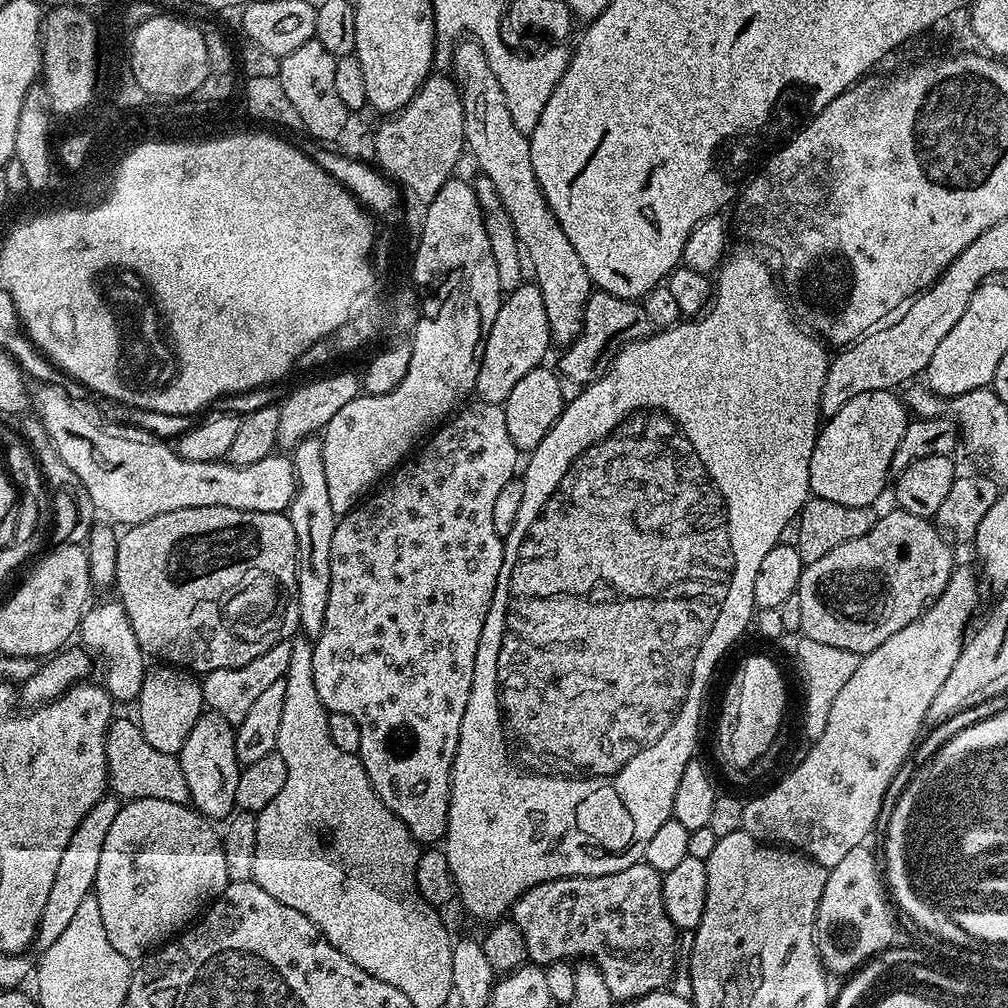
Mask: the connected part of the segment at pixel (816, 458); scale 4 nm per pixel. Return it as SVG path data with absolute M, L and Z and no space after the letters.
M874 390L866 394L858 394L858 398L850 398L850 402L846 402L846 406L842 406L842 410L838 410L838 414L827 417L823 421L822 427L816 433L816 445L814 446L814 454L810 454L810 482L808 483L811 495L817 500L825 500L826 502L842 502L842 506L872 506L877 502L876 499L884 492L884 487L889 487L890 473L892 472L892 459L894 458L894 450L898 450L898 442L902 442L902 434L906 434L906 426L910 419L910 413L906 407L905 401L896 397L895 391Z

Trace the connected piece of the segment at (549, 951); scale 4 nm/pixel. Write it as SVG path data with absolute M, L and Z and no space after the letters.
M643 862L635 864L634 866L626 866L626 870L618 870L614 874L602 874L601 876L563 876L561 880L551 880L550 882L542 882L538 886L534 886L528 892L523 892L521 896L513 902L512 907L510 909L510 919L513 924L518 926L518 930L522 930L522 938L526 938L526 954L528 955L528 960L531 963L537 966L547 966L553 964L554 962L562 962L563 960L567 960L569 962L584 962L591 961L591 963L596 964L598 966L598 970L602 970L602 978L606 978L606 986L610 990L610 994L612 995L613 1001L620 1002L620 1000L625 1000L625 1002L631 1002L633 1000L637 1000L638 998L642 998L646 994L650 994L651 992L658 992L664 989L667 989L669 985L672 983L672 978L676 973L676 965L678 963L678 957L676 957L676 936L678 936L678 930L672 924L670 918L666 914L666 906L662 900L662 888L664 886L664 882L662 879L662 873L658 870L654 870L654 866L650 866L649 864L645 864Z

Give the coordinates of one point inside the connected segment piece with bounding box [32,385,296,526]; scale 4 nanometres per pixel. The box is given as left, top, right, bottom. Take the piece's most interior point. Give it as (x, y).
(131, 480)

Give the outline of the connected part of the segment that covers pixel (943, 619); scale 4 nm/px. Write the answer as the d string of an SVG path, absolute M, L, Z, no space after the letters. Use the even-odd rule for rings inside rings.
M957 567L953 571L950 582L946 582L946 590L937 600L933 600L930 607L924 611L910 626L902 626L898 634L890 634L882 646L878 646L873 652L865 652L860 657L860 664L854 670L854 674L847 679L846 686L838 693L838 698L834 699L834 706L830 706L830 718L826 718L826 730L811 745L812 749L804 756L804 761L793 770L789 776L784 776L769 792L764 792L761 796L750 799L744 805L742 822L743 831L748 832L756 840L761 842L771 842L776 846L787 846L808 857L809 860L816 860L822 867L832 869L836 863L842 861L855 847L863 845L871 834L872 827L876 824L876 819L880 816L880 811L884 808L884 795L888 792L888 787L892 784L892 779L900 772L900 767L904 764L904 759L912 752L912 747L916 744L916 739L920 736L920 727L925 727L930 704L934 702L934 696L942 687L942 682L950 675L950 670L954 670L954 662L958 662L958 654L964 648L966 643L966 633L969 631L968 623L972 620L972 615L976 612L976 607L980 604L980 588L976 585L976 576L968 568Z

